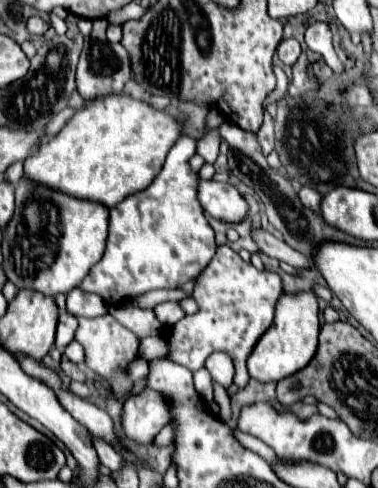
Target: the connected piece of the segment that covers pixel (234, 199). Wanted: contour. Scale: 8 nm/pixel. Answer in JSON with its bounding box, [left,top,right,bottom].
[197,179,247,223]

